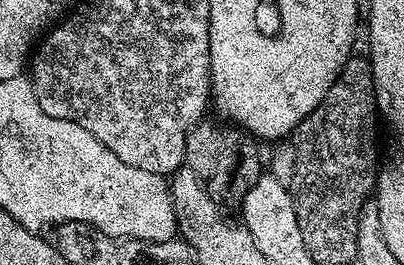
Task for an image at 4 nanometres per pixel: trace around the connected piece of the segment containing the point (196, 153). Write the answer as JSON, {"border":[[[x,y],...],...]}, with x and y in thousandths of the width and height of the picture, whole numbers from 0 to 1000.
{"border":[[[505,445],[488,475],[478,475],[478,491],[468,491],[458,536],[460,630],[478,638],[515,713],[532,717],[542,679],[572,679],[584,728],[599,732],[653,660],[653,608],[651,619],[641,608],[641,574],[629,558],[636,543],[629,513],[604,498],[599,483],[540,464],[530,468],[520,445]]]}

